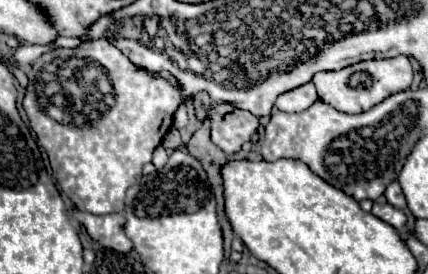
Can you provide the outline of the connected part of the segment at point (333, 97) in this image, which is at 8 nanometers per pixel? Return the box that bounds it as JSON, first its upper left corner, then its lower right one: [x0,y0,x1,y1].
[312,56,412,114]

